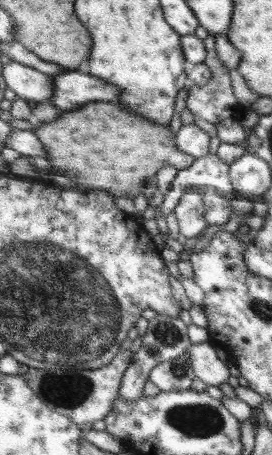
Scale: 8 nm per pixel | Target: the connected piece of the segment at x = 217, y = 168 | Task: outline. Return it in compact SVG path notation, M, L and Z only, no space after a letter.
M207 153L197 158L189 168L177 171L171 188L164 195L164 202L159 206L164 217L171 215L177 207L180 197L189 188L213 187L228 200L240 197L229 179L228 164L217 156Z

